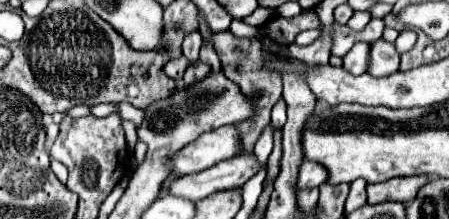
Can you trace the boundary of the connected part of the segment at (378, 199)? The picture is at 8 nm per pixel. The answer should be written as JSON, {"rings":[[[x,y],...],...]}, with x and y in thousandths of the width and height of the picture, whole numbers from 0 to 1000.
{"rings":[[[927,799],[927,808],[878,808],[851,836],[820,845],[820,927],[851,927],[851,918],[891,918],[909,927],[927,909],[931,872],[958,836],[958,799]]]}

